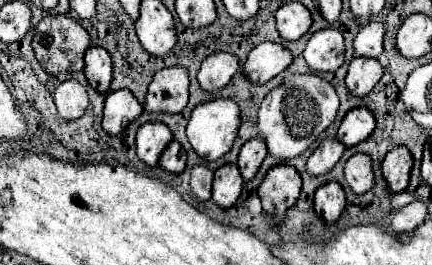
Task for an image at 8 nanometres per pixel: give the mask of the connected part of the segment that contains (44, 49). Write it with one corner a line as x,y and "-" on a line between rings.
46,16
34,32
32,48
34,48
38,62
42,64
42,68
48,74
52,74
52,76
58,76
62,72
78,74
84,70
84,54
90,48
90,36
80,22
76,22
68,16

